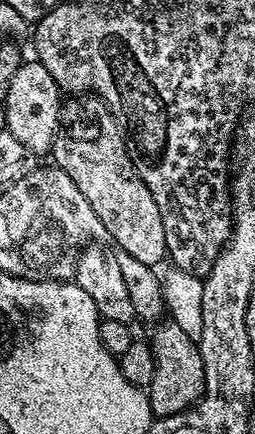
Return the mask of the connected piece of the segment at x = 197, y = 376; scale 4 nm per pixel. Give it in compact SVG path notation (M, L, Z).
M172 322L156 323L154 328L155 333L149 336L155 359L153 382L149 389L151 411L156 417L172 416L192 407L205 395L207 375L196 340L189 338L179 325Z

